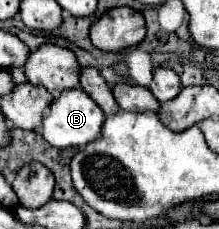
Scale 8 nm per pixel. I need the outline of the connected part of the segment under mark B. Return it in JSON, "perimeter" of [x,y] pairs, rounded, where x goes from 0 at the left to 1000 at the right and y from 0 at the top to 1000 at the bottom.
{"perimeter":[[[320,384],[228,445],[228,498],[192,515],[183,585],[192,603],[210,603],[210,620],[228,620],[256,646],[320,646],[320,638],[384,646],[402,620],[447,603],[466,533],[475,489],[457,480],[457,463],[438,463],[438,445],[374,384]]]}

